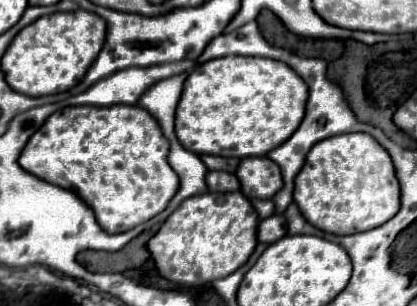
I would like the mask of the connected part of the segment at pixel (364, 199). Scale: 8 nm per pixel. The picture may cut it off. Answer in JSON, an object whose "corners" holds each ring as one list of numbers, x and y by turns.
{"corners":[[349,133,319,141,295,177,293,199,313,227,353,235,383,225,399,211,399,181,389,153,369,135]]}

